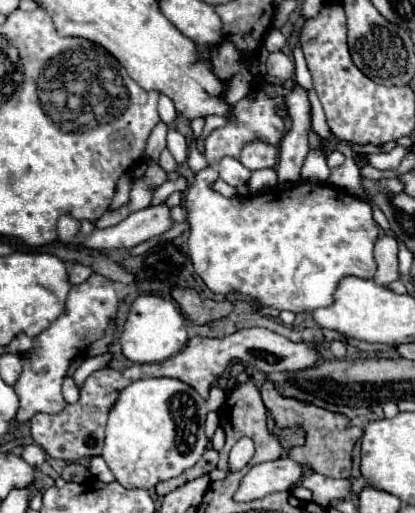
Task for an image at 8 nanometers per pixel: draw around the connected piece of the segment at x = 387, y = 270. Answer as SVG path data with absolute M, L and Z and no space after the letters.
M380 236L374 248L374 260L378 270L374 274L374 282L380 286L388 286L398 280L398 242L392 236Z

